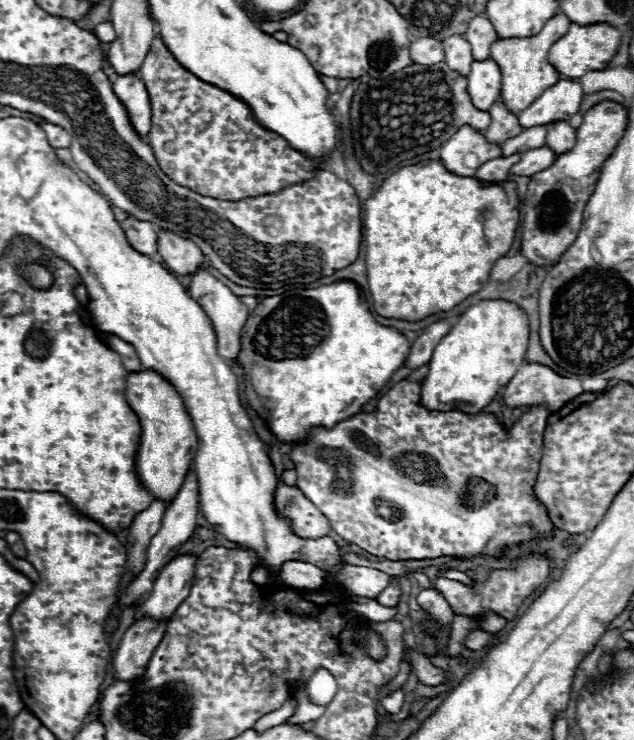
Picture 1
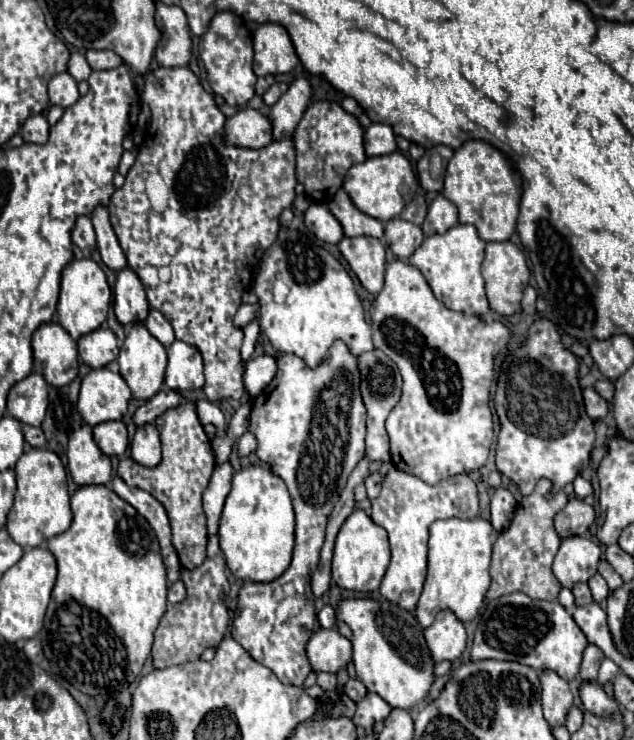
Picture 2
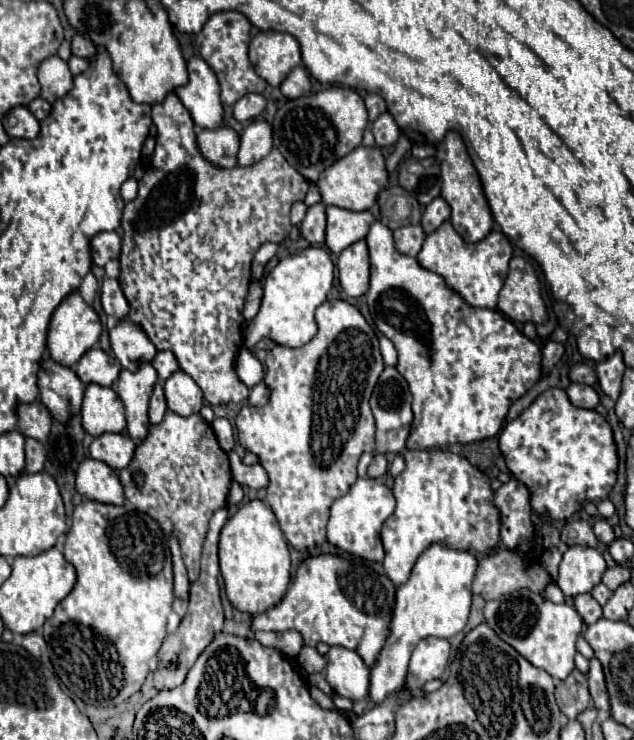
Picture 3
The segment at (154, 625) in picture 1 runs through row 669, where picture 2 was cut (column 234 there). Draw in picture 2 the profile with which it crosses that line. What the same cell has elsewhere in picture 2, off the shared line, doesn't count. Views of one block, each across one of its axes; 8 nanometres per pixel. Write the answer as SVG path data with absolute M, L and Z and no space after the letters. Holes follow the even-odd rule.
M244 108L230 116L224 124L226 142L242 148L264 148L272 142L270 120L252 108Z

